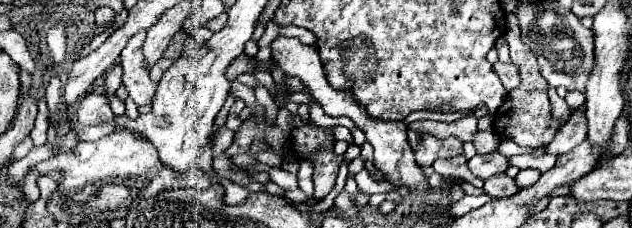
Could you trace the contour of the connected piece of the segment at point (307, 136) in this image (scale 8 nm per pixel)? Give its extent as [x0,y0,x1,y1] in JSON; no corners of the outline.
[291,125,343,201]

